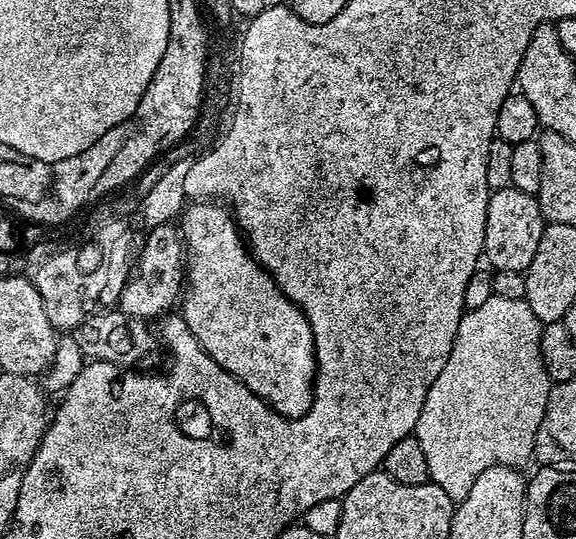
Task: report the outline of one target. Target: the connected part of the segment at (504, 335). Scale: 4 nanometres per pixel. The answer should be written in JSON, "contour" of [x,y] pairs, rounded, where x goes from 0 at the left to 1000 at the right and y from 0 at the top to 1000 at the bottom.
{"contour":[[[858,547],[839,568],[811,573],[799,594],[795,620],[788,627],[788,642],[781,649],[781,664],[774,664],[774,679],[767,679],[767,694],[760,694],[760,701],[753,701],[753,716],[747,716],[747,724],[740,731],[740,746],[733,753],[733,768],[726,768],[719,803],[726,827],[733,827],[733,837],[740,842],[745,892],[774,909],[790,931],[809,924],[809,917],[816,917],[816,902],[823,902],[823,887],[830,887],[830,879],[837,879],[837,872],[851,872],[851,865],[885,865],[908,870],[910,859],[925,852],[934,790],[941,790],[941,768],[948,768],[948,746],[960,716],[948,694],[948,679],[941,672],[939,607],[938,592],[931,588],[927,575],[920,575],[915,557],[865,553]]]}

